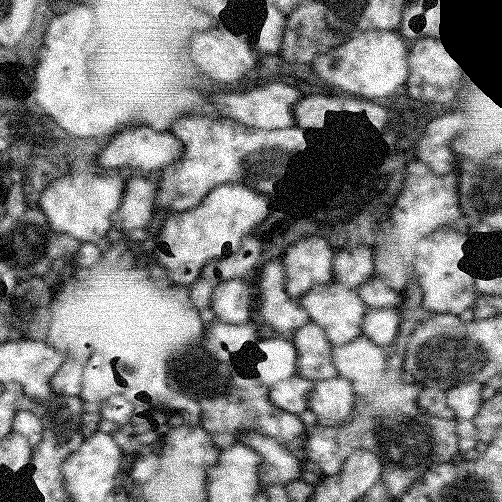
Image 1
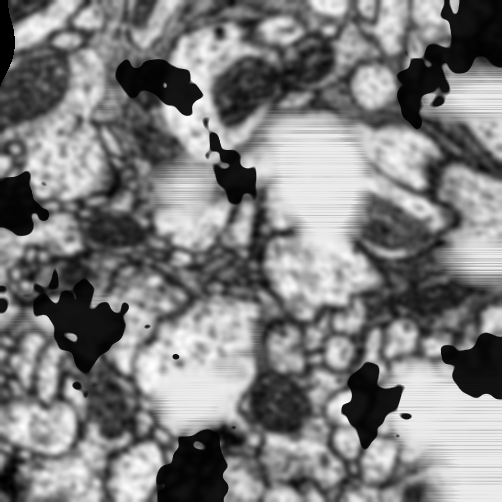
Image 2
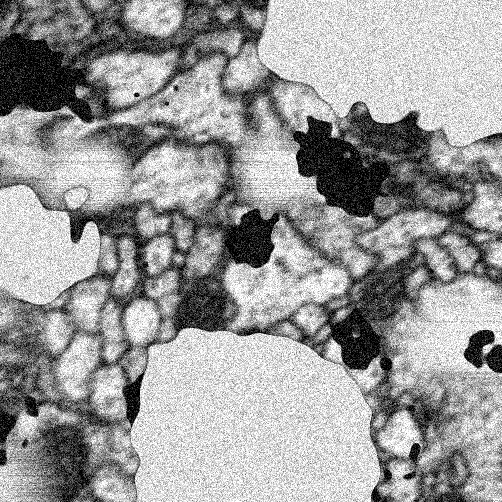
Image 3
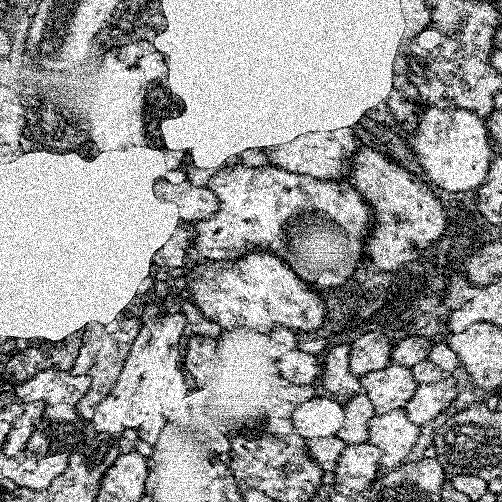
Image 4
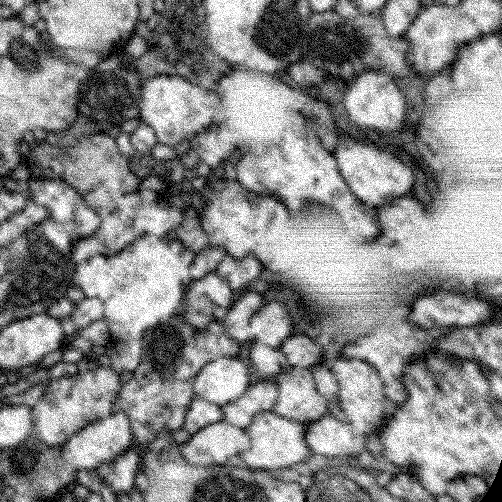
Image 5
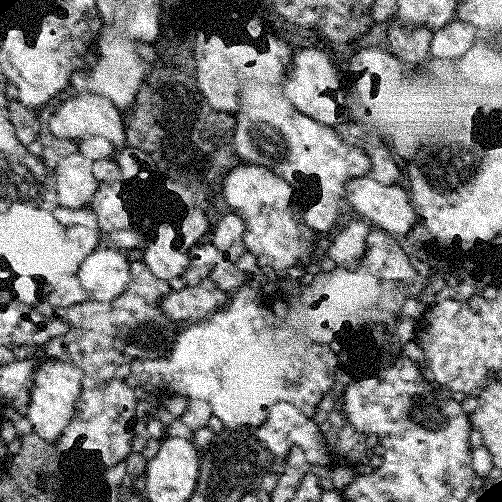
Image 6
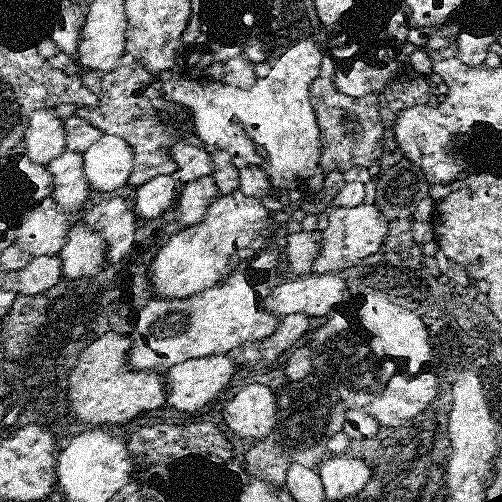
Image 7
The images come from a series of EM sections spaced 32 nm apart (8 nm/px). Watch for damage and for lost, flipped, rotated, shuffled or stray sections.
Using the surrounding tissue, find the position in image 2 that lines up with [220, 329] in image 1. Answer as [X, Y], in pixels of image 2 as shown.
[320, 372]

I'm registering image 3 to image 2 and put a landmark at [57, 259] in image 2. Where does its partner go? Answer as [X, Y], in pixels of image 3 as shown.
[458, 174]

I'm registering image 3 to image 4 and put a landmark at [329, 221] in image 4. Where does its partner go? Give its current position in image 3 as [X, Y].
[88, 137]

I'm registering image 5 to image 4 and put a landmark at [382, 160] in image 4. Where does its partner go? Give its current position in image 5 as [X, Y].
[417, 209]

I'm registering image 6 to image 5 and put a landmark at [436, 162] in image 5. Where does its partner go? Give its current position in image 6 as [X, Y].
[326, 24]

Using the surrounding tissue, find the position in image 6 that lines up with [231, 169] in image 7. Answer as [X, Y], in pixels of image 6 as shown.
[203, 273]

